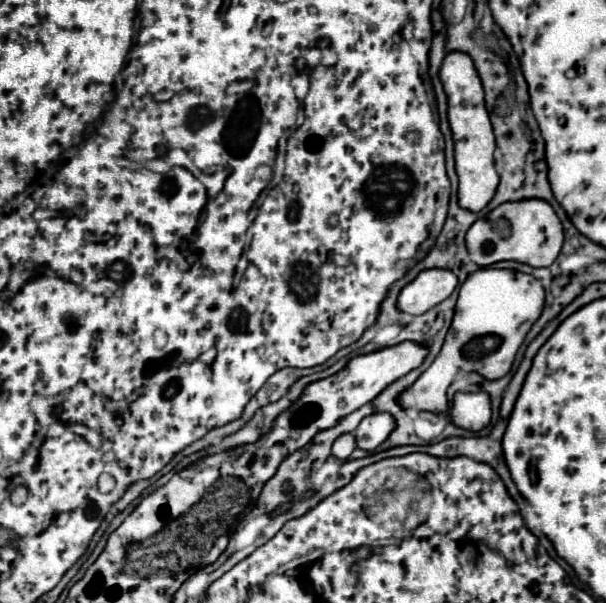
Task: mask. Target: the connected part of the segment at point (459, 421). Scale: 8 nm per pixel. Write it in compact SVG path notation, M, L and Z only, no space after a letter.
M459 391L453 397L453 407L449 415L453 425L477 433L491 423L491 397L485 391Z

